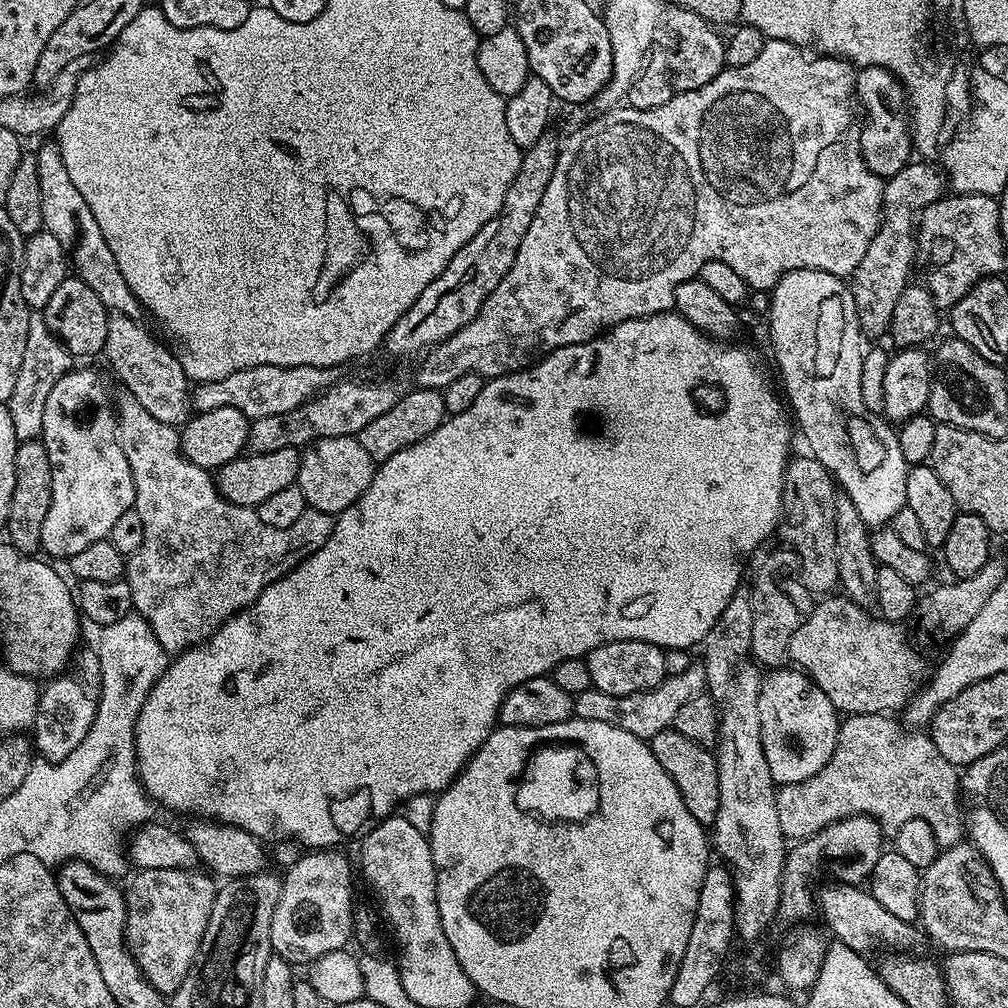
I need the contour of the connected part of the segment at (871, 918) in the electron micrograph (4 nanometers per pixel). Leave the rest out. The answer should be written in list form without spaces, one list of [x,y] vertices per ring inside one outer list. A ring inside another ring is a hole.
[[[831,882],[818,892],[818,912],[824,915],[828,928],[833,932],[835,939],[841,944],[850,946],[855,952],[871,953],[871,948],[888,948],[884,950],[895,950],[900,954],[912,954],[917,951],[920,943],[925,943],[926,936],[923,931],[913,922],[902,922],[902,918],[894,918],[883,906],[874,902],[871,892],[854,884],[842,884]]]

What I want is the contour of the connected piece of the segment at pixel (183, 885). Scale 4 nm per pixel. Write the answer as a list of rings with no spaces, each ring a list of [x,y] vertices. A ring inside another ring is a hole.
[[[141,869],[125,893],[124,943],[154,990],[165,994],[176,992],[186,982],[212,917],[218,888],[212,885],[211,875],[198,871]]]

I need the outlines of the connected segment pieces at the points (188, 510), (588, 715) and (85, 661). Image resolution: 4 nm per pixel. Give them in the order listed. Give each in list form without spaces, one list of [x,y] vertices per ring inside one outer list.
[[[128,391],[115,397],[114,408],[118,413],[116,437],[130,462],[130,474],[134,478],[134,507],[142,518],[142,546],[126,560],[126,579],[132,595],[135,615],[141,616],[150,626],[154,638],[164,651],[179,654],[185,648],[194,648],[209,640],[231,616],[249,608],[276,580],[294,570],[314,550],[326,546],[326,538],[334,530],[333,513],[308,508],[294,522],[294,526],[275,528],[266,526],[258,518],[255,508],[243,508],[231,504],[216,489],[213,473],[194,466],[180,453],[180,434],[175,424],[160,422],[137,402]]]
[[[693,662],[682,674],[665,676],[663,682],[649,692],[615,696],[614,694],[602,694],[597,688],[592,687],[574,698],[574,716],[577,720],[610,722],[610,726],[618,726],[634,734],[639,740],[651,741],[654,734],[671,728],[678,710],[682,710],[682,706],[686,706],[690,698],[701,695],[705,688],[704,665],[700,662]]]
[[[88,650],[79,656],[80,653],[75,657],[71,671],[49,679],[45,683],[48,685],[40,688],[40,701],[30,736],[39,759],[48,760],[51,764],[62,762],[62,758],[67,758],[70,750],[78,750],[82,738],[90,734],[96,708],[100,705],[100,663],[95,651]]]

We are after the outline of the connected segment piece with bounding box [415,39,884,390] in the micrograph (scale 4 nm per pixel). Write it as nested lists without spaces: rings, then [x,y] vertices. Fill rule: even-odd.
[[[765,39],[762,54],[758,54],[754,62],[737,68],[725,67],[713,80],[706,82],[706,86],[698,90],[686,90],[686,94],[670,98],[666,106],[658,106],[654,110],[617,106],[596,114],[600,116],[582,125],[568,141],[563,141],[558,162],[554,166],[554,178],[550,178],[550,186],[546,186],[542,202],[538,202],[538,214],[534,222],[530,222],[530,230],[526,230],[526,238],[522,238],[522,246],[518,246],[514,266],[506,270],[506,278],[494,286],[494,294],[482,302],[482,310],[478,310],[474,319],[466,322],[466,326],[462,326],[450,338],[423,353],[415,383],[422,388],[443,390],[450,386],[450,382],[454,382],[454,378],[462,378],[462,374],[478,374],[485,378],[509,376],[512,372],[532,367],[549,352],[592,340],[627,320],[671,312],[674,308],[674,290],[678,290],[682,282],[697,279],[706,262],[717,260],[730,266],[730,270],[747,282],[749,289],[756,291],[757,288],[764,293],[790,270],[822,270],[841,278],[851,277],[870,246],[870,238],[874,238],[878,230],[880,211],[884,205],[884,180],[868,169],[864,155],[860,152],[862,124],[854,103],[858,79],[856,72],[853,65],[839,56],[813,54],[788,40]]]

